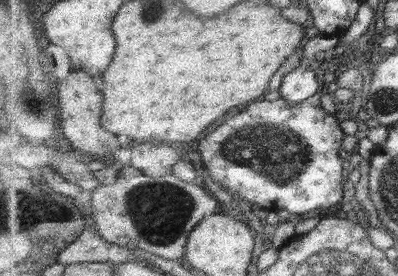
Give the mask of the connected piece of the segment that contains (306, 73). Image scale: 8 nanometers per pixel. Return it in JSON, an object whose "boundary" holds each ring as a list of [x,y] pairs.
{"boundary":[[[319,34],[310,40],[306,40],[303,46],[300,64],[288,73],[279,88],[281,98],[292,104],[302,104],[322,92],[324,86],[321,82],[320,71],[316,58],[323,51],[330,49],[332,54],[341,54],[346,43],[340,41],[339,36]]]}

